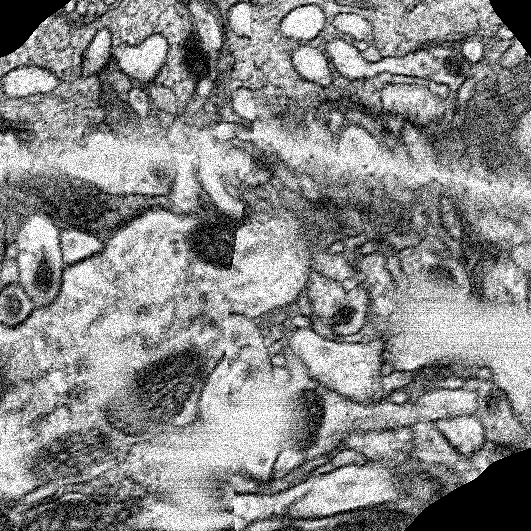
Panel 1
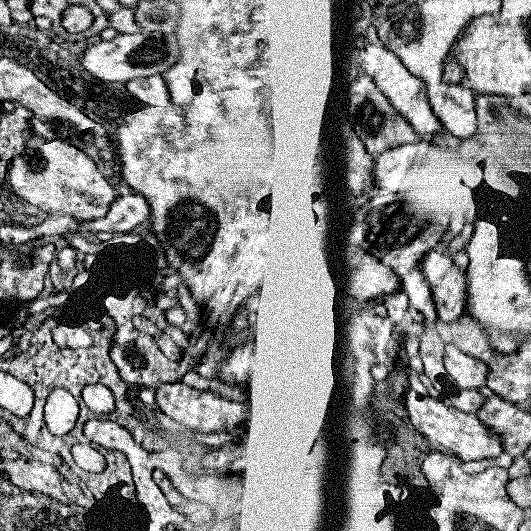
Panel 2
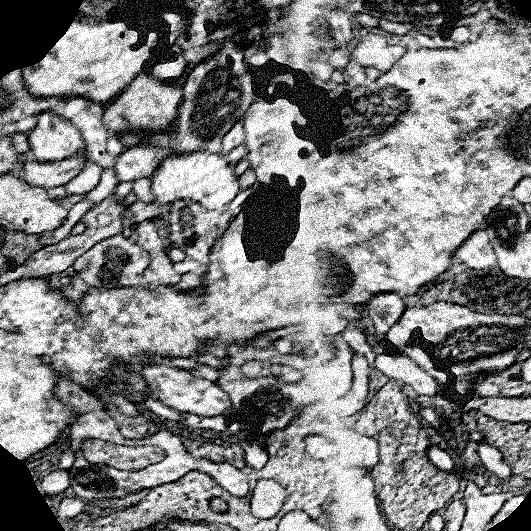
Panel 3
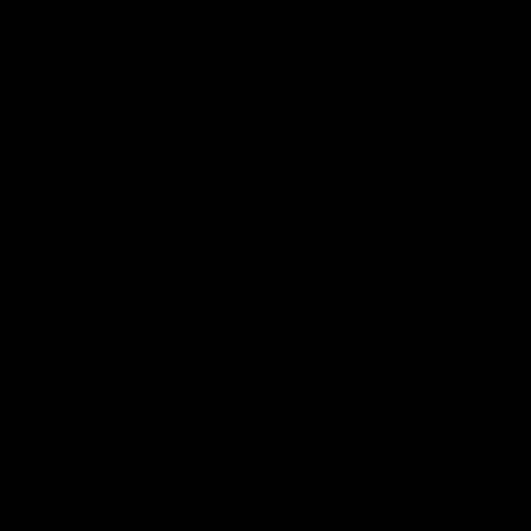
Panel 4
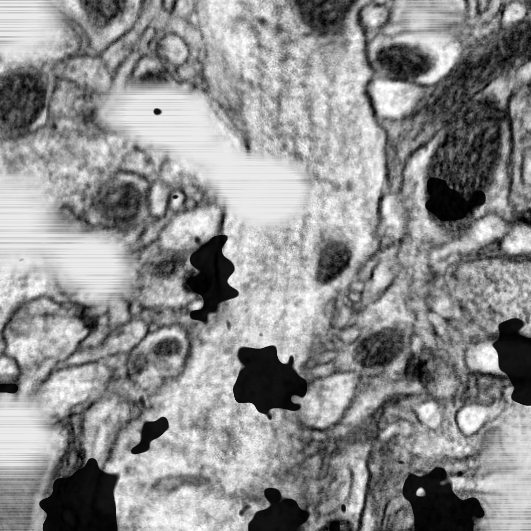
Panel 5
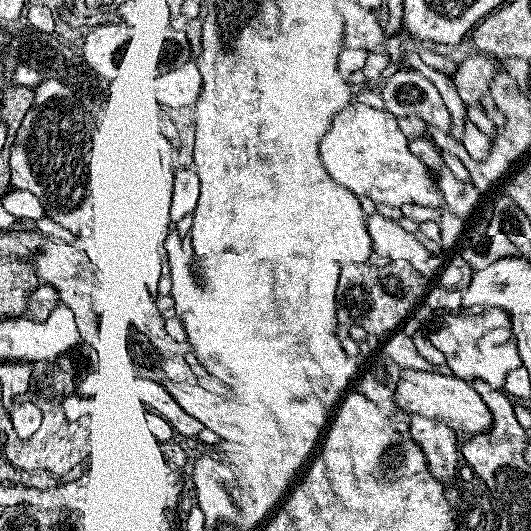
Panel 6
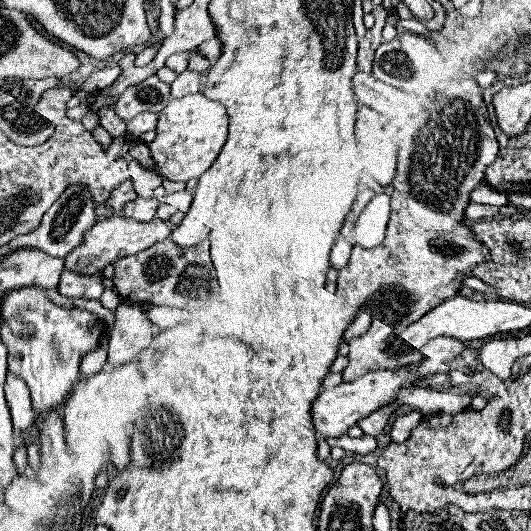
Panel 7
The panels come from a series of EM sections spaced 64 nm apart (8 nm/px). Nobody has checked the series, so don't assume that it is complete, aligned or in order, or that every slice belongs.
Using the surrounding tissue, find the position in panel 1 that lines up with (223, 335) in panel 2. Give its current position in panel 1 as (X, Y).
(347, 215)

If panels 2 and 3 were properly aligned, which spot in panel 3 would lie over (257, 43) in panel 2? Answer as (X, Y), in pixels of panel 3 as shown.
(455, 157)

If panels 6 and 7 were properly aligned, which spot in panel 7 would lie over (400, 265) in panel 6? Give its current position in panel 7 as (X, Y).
(158, 247)

